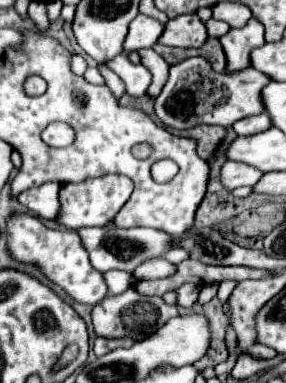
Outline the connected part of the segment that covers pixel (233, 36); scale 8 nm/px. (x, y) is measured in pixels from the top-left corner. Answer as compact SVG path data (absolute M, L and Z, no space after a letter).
M250 18L242 28L230 28L230 32L220 38L220 42L228 60L226 70L236 72L248 66L250 50L264 44L264 28L256 18Z

